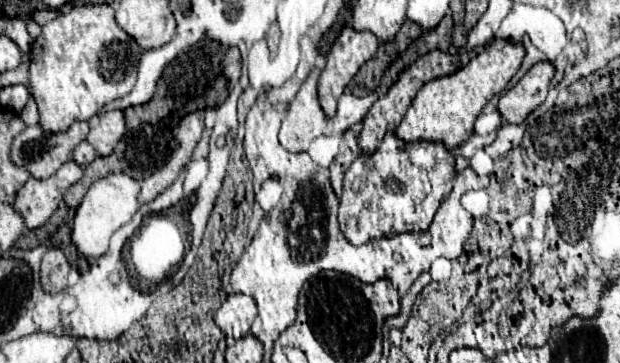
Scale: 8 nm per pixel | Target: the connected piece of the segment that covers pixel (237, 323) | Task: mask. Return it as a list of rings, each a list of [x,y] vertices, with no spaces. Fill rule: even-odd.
[[[232,294],[214,314],[214,322],[226,336],[242,338],[250,332],[250,326],[256,318],[258,310],[252,296],[246,294]]]

